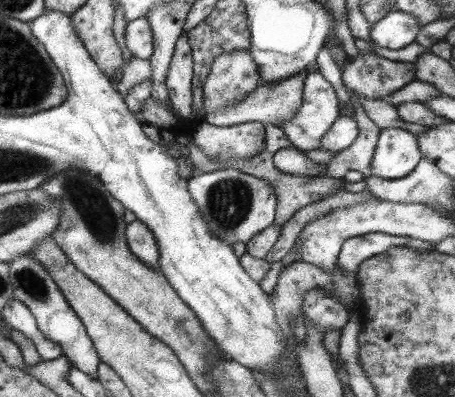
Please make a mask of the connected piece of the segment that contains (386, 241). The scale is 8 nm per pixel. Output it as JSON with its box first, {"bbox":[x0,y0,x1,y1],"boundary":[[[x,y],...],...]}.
{"bbox":[336,233,431,274],"boundary":[[[366,233],[361,237],[347,238],[343,242],[336,265],[347,273],[356,274],[359,264],[363,260],[382,254],[395,246],[406,246],[420,251],[431,250],[431,246],[427,242],[415,238]]]}

